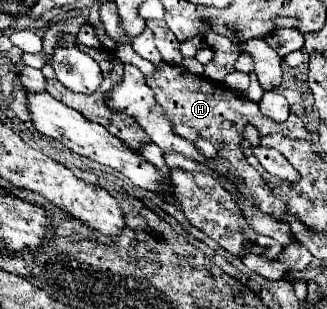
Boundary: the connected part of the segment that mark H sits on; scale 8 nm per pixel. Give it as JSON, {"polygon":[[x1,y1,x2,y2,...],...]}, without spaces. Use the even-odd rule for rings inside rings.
{"polygon":[[167,62,157,64,157,72,153,76,147,76,145,82,155,92,157,104,163,106,169,120,173,122,175,132,181,138,193,142,199,152,205,152,205,156,217,156,217,160,225,160,225,162,233,164,233,168,237,168,237,176,241,176,241,180,245,180,245,192,249,192,249,196,253,196,257,200,257,204,261,204,261,208,265,208,265,212,277,212,277,216,285,216,285,206,275,196,269,196,269,190,265,188,265,184,261,184,259,172,253,166,249,166,239,144,243,140,241,130,249,124,255,126,263,136,273,134,273,132,285,132,285,136,289,136,289,138,307,138,307,130,299,116,291,114,289,120,283,124,271,122,269,118,265,118,261,114,261,110,255,102,251,102,247,98,237,98,231,92,223,92,221,86,205,80,203,76,189,74,187,68,167,64]]}

